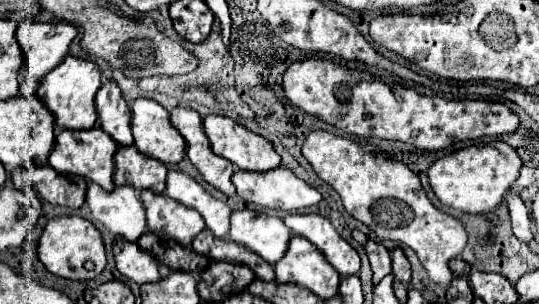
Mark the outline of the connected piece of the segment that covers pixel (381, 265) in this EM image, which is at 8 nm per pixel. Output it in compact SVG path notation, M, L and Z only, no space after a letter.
M368 240L364 244L364 250L368 254L372 272L374 272L374 284L378 284L386 274L392 272L392 258L390 258L390 250L374 240Z

